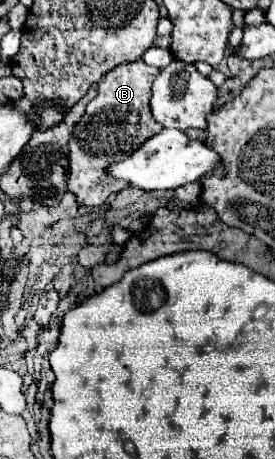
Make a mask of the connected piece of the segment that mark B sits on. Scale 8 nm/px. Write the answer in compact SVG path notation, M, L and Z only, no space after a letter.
M143 59L123 63L105 73L97 97L87 105L83 119L75 125L69 143L69 179L67 191L71 191L79 205L99 207L109 197L109 181L105 177L107 163L125 159L129 151L135 151L147 135L155 135L163 127L153 119L149 109L151 85L159 75L157 67L149 67Z

